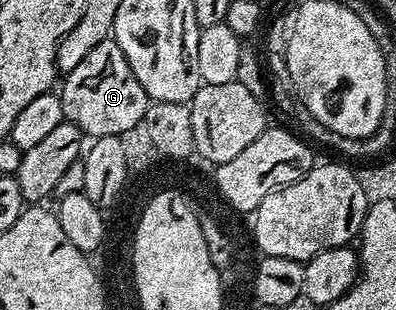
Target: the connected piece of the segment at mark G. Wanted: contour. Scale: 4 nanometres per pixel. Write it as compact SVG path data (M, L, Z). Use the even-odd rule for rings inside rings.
M109 37L77 65L77 69L66 72L61 90L63 100L63 117L66 122L77 125L84 136L101 135L126 136L126 131L138 128L143 122L149 102L145 89L141 89L141 81L133 77L133 69L129 69L129 61L125 61L125 53Z

